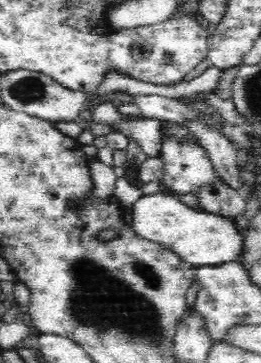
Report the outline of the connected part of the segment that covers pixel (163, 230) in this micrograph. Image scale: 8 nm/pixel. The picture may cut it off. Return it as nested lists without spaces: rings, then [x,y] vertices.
[[[160,192],[141,196],[138,201],[132,204],[130,209],[132,227],[137,236],[164,244],[195,268],[239,260],[243,255],[244,235],[235,227],[235,221],[227,216],[219,216],[202,208],[189,207],[172,195]]]

